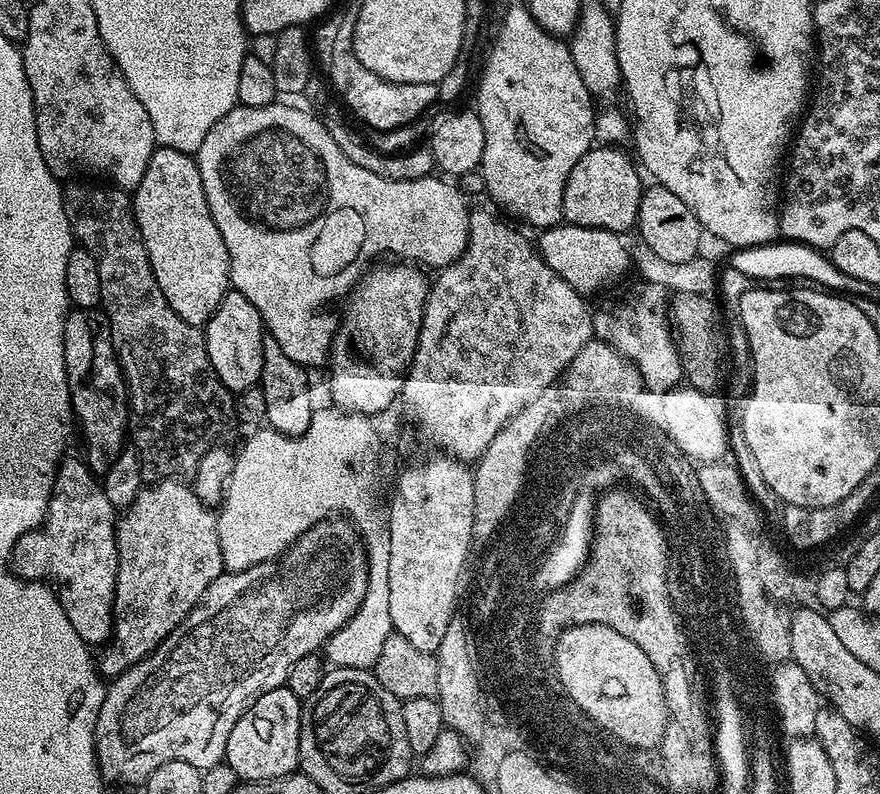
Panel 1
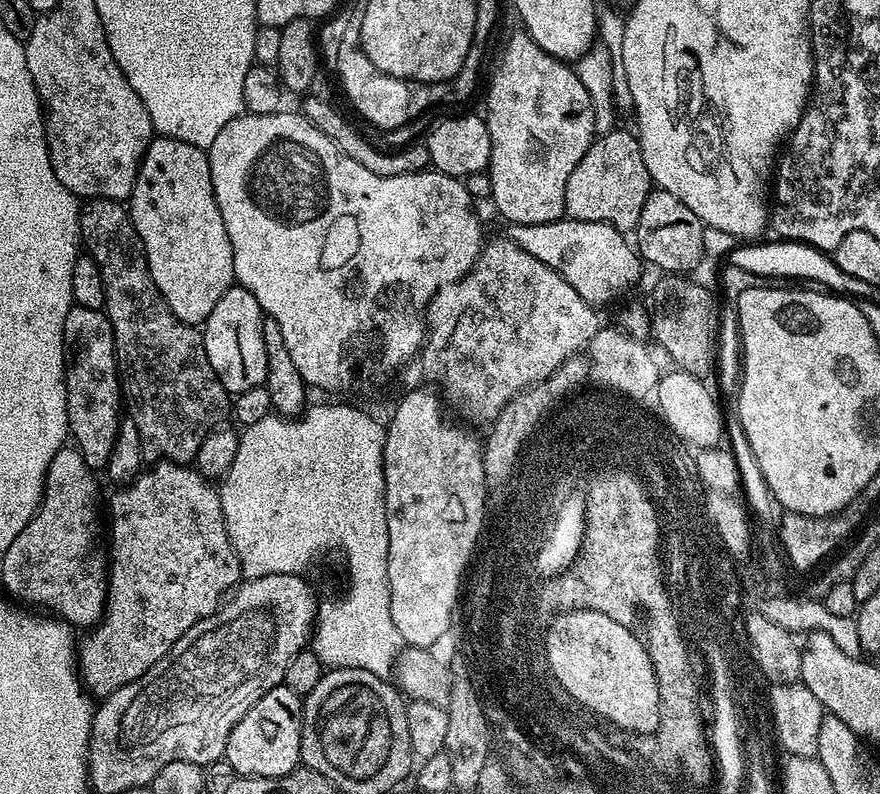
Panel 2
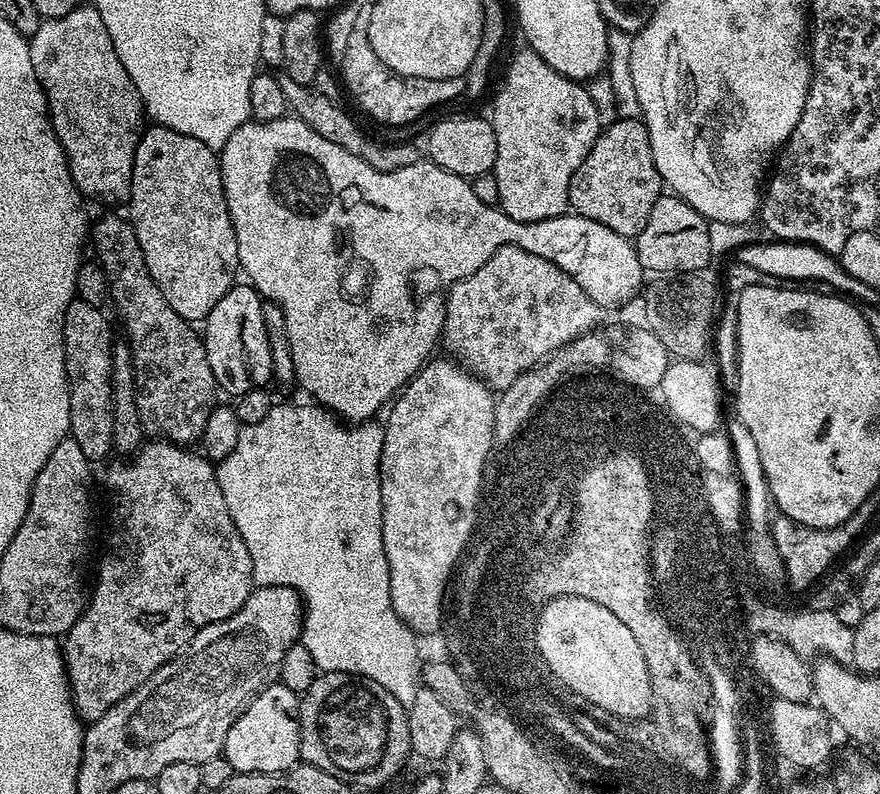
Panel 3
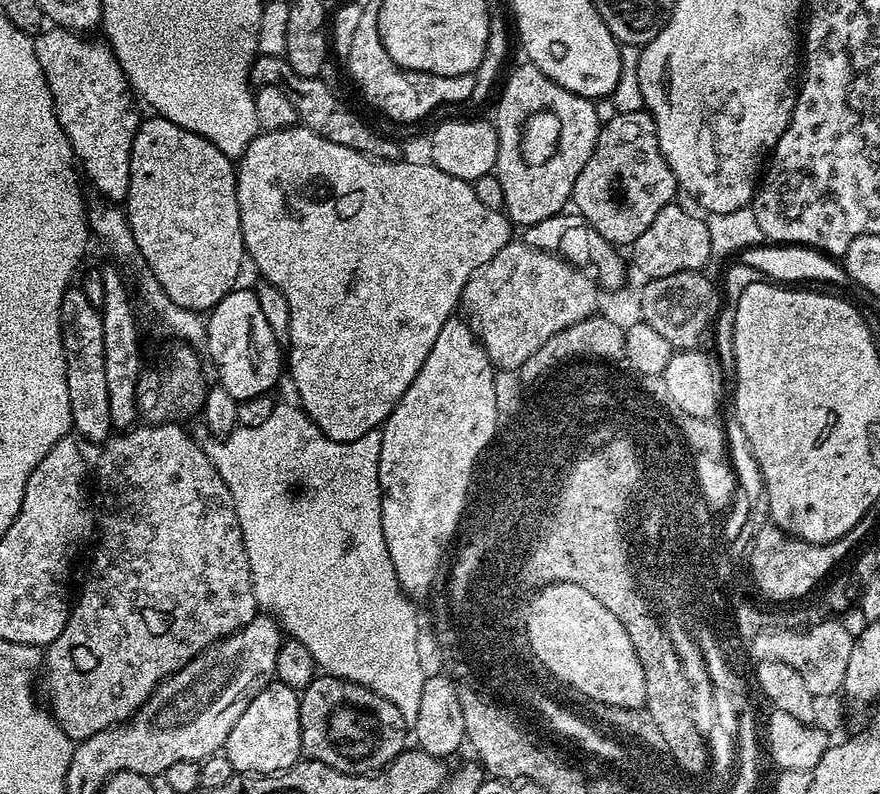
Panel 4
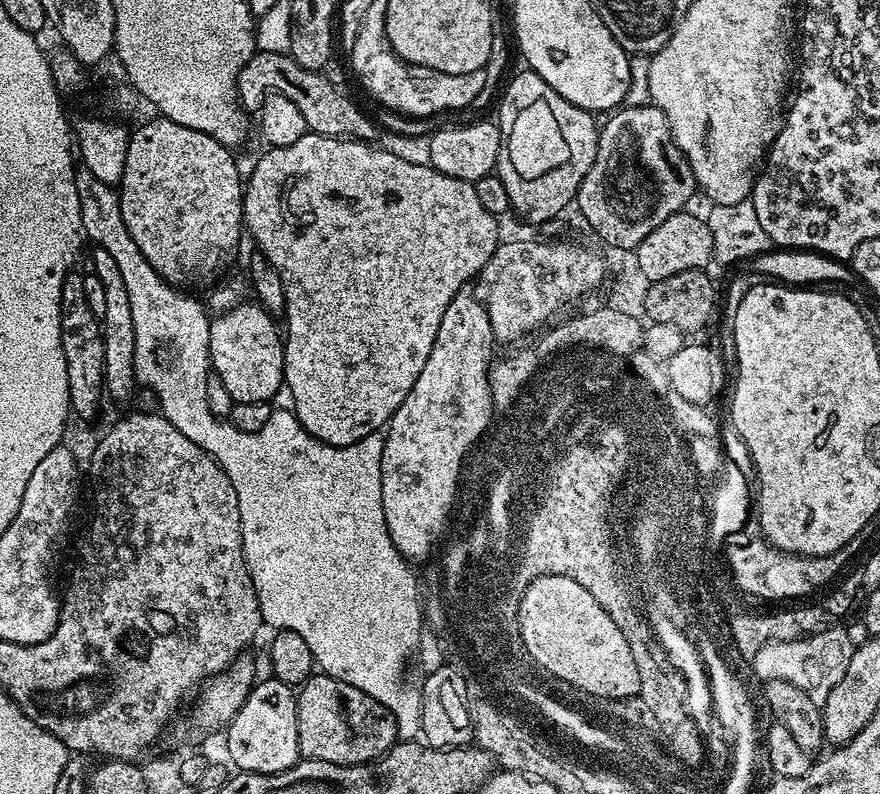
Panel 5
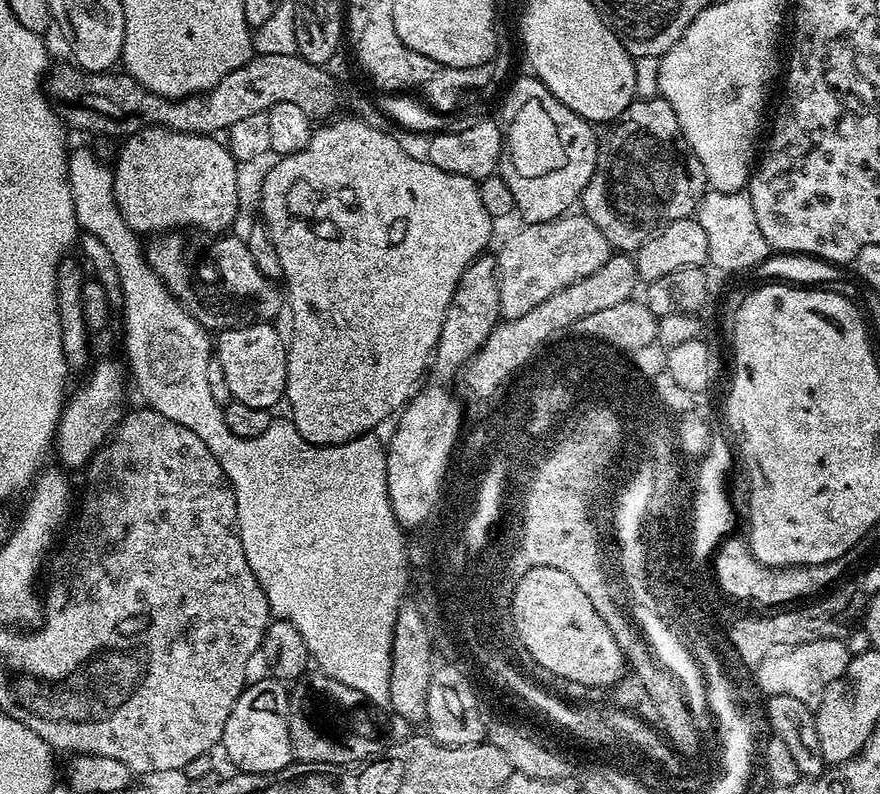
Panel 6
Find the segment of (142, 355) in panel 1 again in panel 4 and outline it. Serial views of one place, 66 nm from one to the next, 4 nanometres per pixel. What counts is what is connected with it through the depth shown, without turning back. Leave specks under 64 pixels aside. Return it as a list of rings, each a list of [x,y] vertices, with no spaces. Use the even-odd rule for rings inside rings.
[[[176,346],[168,358],[161,362],[160,368],[145,367],[137,384],[137,406],[139,415],[150,424],[167,424],[169,422],[184,422],[187,416],[192,416],[204,407],[204,399],[210,387],[209,381],[204,381],[204,372],[200,369],[200,360],[196,357],[195,347]]]

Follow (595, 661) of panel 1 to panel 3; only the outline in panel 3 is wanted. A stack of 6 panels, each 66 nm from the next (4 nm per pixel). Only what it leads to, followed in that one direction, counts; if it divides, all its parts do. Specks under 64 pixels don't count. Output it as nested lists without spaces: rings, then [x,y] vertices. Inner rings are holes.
[[[564,596],[562,599],[556,600],[556,604],[552,604],[552,608],[548,608],[548,612],[544,612],[544,620],[540,620],[540,647],[542,652],[548,655],[548,662],[564,675],[564,680],[569,680],[572,683],[572,688],[582,690],[582,694],[597,699],[598,703],[604,704],[605,707],[611,707],[612,712],[625,712],[626,714],[651,713],[652,687],[650,686],[650,674],[646,670],[646,658],[642,658],[642,646],[638,646],[634,634],[630,634],[628,627],[618,618],[614,618],[614,614],[610,614],[610,610],[606,610],[606,606],[598,606],[598,602],[590,602],[590,598],[582,598],[581,596]]]

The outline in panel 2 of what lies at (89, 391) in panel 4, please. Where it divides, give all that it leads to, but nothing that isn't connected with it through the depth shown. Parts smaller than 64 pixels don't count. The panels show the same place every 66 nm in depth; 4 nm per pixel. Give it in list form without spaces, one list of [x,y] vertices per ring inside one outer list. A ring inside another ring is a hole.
[[[72,307],[66,314],[64,323],[64,381],[68,430],[86,466],[94,470],[107,469],[122,419],[122,376],[121,373],[120,376],[116,373],[116,364],[118,368],[116,341],[112,339],[112,324],[107,315],[99,308]]]

